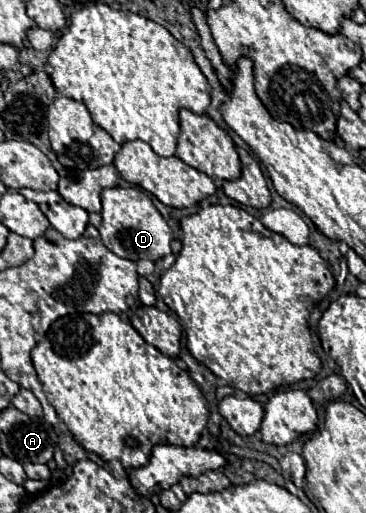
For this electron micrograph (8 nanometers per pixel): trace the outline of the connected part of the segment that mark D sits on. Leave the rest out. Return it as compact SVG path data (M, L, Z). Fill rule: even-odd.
M115 186L109 190L101 192L101 240L103 244L107 244L107 248L111 248L111 252L115 252L117 256L123 256L127 260L159 260L167 254L171 254L171 238L173 232L167 226L167 222L163 220L161 212L153 206L149 194L141 188L135 186Z

